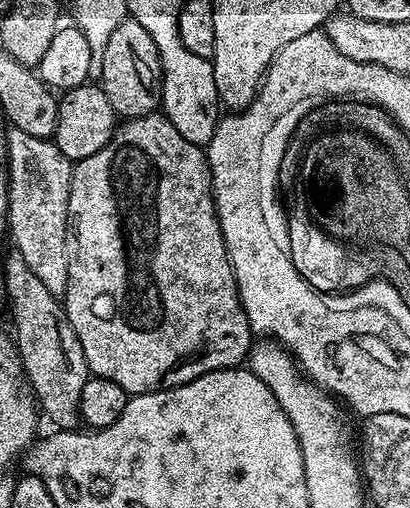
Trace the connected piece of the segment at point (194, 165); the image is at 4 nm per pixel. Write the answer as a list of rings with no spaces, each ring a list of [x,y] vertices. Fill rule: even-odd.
[[[154,113],[145,117],[132,117],[124,120],[122,124],[115,130],[115,134],[109,139],[109,143],[105,147],[101,147],[101,151],[97,151],[97,155],[89,155],[89,159],[81,159],[74,162],[71,171],[71,190],[69,191],[69,267],[72,271],[78,271],[74,274],[73,285],[77,290],[79,288],[79,298],[76,299],[75,305],[79,309],[84,309],[84,313],[74,314],[73,324],[77,331],[77,339],[81,343],[81,347],[85,351],[85,359],[87,360],[87,368],[96,377],[104,377],[113,383],[117,383],[129,395],[137,393],[152,393],[158,389],[172,389],[178,385],[189,383],[193,379],[197,379],[201,375],[205,375],[209,371],[217,371],[218,369],[234,369],[242,366],[248,360],[251,347],[253,344],[253,334],[251,332],[251,324],[243,310],[243,304],[239,298],[239,288],[235,282],[235,272],[231,266],[231,260],[227,254],[225,247],[225,239],[221,235],[221,227],[217,219],[217,211],[215,210],[215,199],[211,196],[211,169],[207,166],[206,152],[200,146],[189,143],[181,135],[181,131],[177,131],[177,127],[173,127],[173,123],[169,123],[169,119],[161,113]]]

